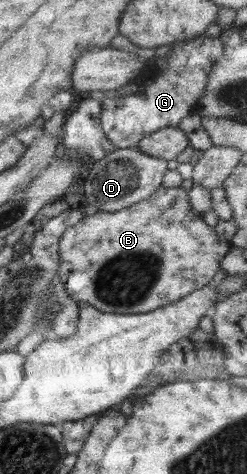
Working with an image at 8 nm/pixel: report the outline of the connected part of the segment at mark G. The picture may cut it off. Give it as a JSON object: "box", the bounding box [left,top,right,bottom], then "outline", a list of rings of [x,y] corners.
{"box":[101,35,225,149],"outline":[[[207,35],[198,36],[192,41],[179,41],[171,44],[170,53],[165,55],[166,67],[158,71],[158,77],[150,82],[143,92],[136,94],[134,91],[122,95],[119,98],[104,98],[101,101],[102,133],[108,139],[109,145],[118,149],[138,147],[138,142],[143,137],[158,131],[164,127],[176,127],[181,119],[190,115],[192,107],[199,103],[199,97],[206,87],[209,73],[219,57],[222,57],[225,43],[218,38],[210,38]]]}

